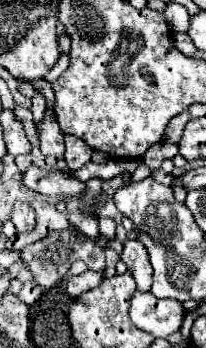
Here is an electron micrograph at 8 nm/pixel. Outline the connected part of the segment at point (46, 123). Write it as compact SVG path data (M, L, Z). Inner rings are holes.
M45 110L45 116L37 128L39 128L39 146L41 146L43 156L55 156L55 158L63 156L63 152L65 152L63 134L57 126L53 110Z

